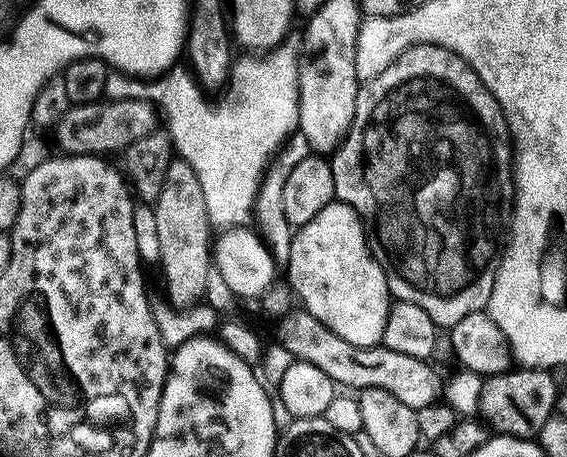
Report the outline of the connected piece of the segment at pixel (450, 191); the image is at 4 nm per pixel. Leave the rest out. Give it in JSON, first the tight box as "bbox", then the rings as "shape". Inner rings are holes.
{"bbox":[329,44,516,330],"shape":[[[414,44],[404,50],[376,78],[365,81],[358,89],[356,98],[356,114],[352,118],[350,128],[342,143],[334,149],[329,157],[332,170],[333,185],[337,203],[346,204],[362,219],[362,228],[366,232],[366,246],[374,255],[374,261],[384,270],[384,278],[388,282],[388,290],[394,300],[412,302],[412,306],[420,306],[420,310],[428,313],[428,318],[437,324],[439,329],[449,330],[460,318],[468,318],[468,314],[483,311],[490,301],[492,286],[496,282],[498,267],[502,254],[510,238],[510,226],[514,223],[514,197],[516,181],[516,153],[512,147],[510,127],[506,124],[504,114],[496,102],[496,98],[480,82],[480,78],[452,50],[441,48],[435,44]]]}

